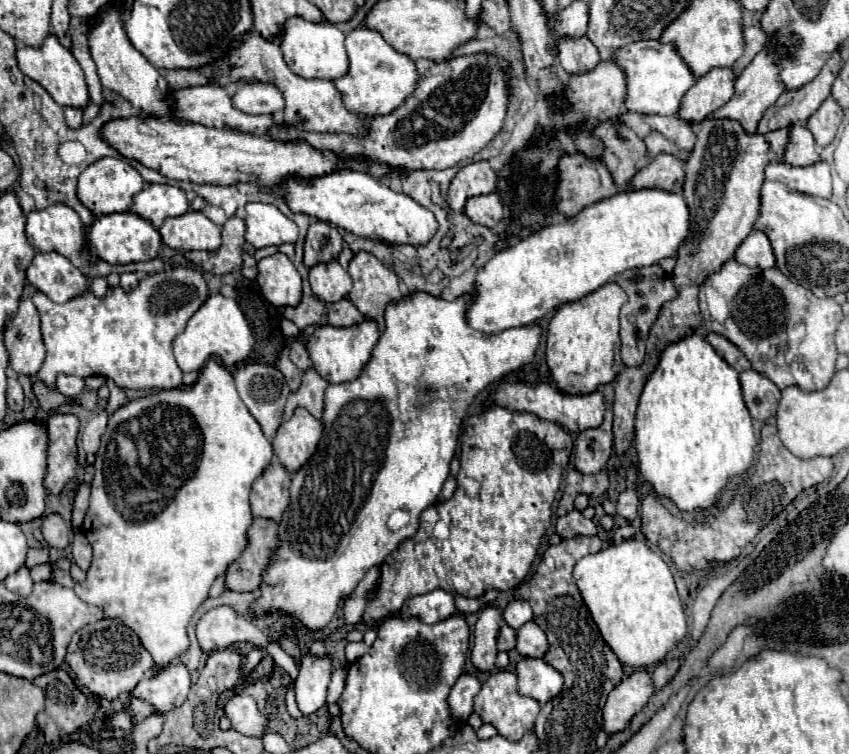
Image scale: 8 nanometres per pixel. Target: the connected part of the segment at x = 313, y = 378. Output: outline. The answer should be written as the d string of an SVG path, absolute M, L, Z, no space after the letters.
M313 368L303 372L301 388L287 398L285 412L283 412L283 422L293 416L293 410L297 406L303 406L311 414L321 416L323 414L323 392L325 392L325 388L327 388L327 382Z

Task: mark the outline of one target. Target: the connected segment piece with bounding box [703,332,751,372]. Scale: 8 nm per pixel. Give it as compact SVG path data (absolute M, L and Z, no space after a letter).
M707 332L703 338L705 338L705 340L717 350L717 354L719 354L731 368L735 368L737 372L743 372L743 370L751 368L749 360L747 360L747 358L739 352L739 348L735 348L735 344L731 344L727 338L723 338L723 336L715 334L715 332Z

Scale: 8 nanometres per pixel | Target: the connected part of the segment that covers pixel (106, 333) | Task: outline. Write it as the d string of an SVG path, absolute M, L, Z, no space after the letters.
M179 266L147 276L131 292L113 288L107 292L105 298L95 298L91 292L87 292L65 304L55 304L43 292L35 292L31 300L41 314L41 332L43 342L47 346L47 358L35 378L43 380L49 388L55 388L57 374L73 374L79 378L105 376L111 378L119 388L129 390L145 390L145 388L169 390L179 388L183 376L173 356L173 340L183 332L187 320L199 310L203 300L207 300L207 284L197 268Z

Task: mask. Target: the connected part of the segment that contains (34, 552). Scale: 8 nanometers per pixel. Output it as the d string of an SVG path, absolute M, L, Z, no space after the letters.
M31 548L29 554L27 554L25 566L27 566L27 568L33 568L33 566L37 566L37 564L47 564L47 562L49 562L49 552L47 552L47 550Z

